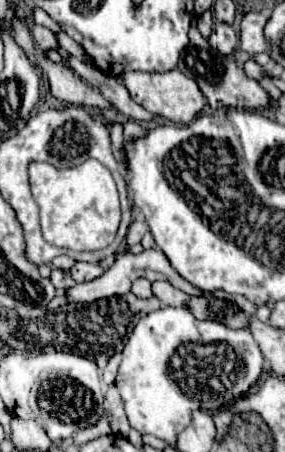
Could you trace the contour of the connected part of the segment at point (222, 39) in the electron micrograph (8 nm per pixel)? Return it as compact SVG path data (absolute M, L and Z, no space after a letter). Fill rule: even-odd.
M220 22L220 24L214 24L208 42L215 52L222 52L222 54L228 56L228 54L232 54L234 46L238 42L238 36L236 36L236 32L230 24Z

